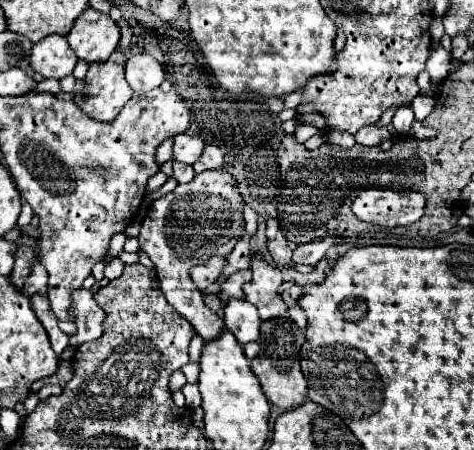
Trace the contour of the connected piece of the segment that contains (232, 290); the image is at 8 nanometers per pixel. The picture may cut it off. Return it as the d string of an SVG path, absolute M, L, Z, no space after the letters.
M241 270L230 275L221 285L220 293L218 294L223 307L227 304L227 299L236 298L243 299L243 285L251 279L251 270Z

